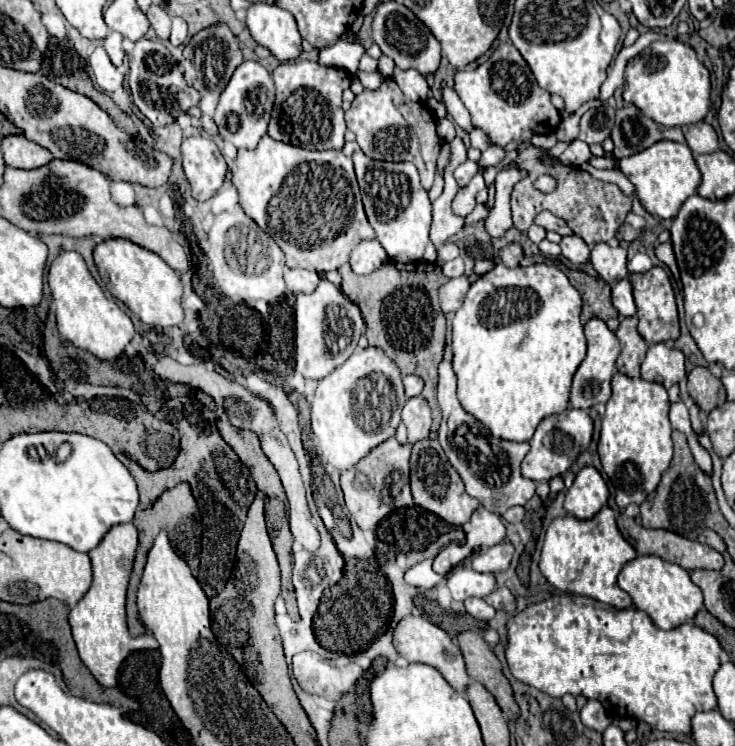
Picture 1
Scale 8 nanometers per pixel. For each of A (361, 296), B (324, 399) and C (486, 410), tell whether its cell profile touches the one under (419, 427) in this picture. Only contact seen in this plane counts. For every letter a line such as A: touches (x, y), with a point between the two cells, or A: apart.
A: touches (431, 412)
B: touches (402, 409)
C: apart

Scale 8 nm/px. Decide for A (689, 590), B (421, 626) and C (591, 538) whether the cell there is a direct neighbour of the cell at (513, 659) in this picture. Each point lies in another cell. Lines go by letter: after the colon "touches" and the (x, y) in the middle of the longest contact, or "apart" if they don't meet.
A: touches (654, 623)
B: apart
C: touches (595, 599)

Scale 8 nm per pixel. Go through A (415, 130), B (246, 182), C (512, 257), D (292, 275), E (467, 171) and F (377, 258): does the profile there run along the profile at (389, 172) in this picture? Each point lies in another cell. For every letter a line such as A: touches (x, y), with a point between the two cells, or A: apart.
A: touches (397, 161)
B: touches (361, 198)
C: apart
D: apart
E: apart
F: touches (383, 247)

